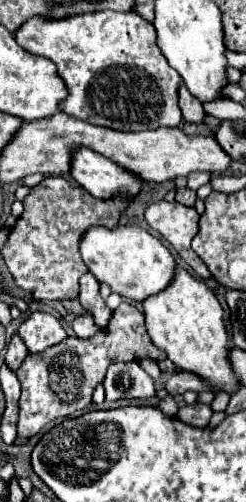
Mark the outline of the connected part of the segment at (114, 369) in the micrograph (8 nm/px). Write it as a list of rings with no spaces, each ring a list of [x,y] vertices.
[[[120,362],[112,364],[104,378],[104,390],[106,400],[120,400],[120,398],[152,398],[154,392],[154,380],[138,366],[138,362]]]

